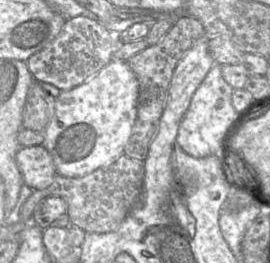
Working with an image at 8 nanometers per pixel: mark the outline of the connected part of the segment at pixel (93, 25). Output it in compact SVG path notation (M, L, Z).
M85 16L65 21L60 33L26 64L35 81L54 85L61 91L72 89L94 76L113 59L113 39L104 25Z

